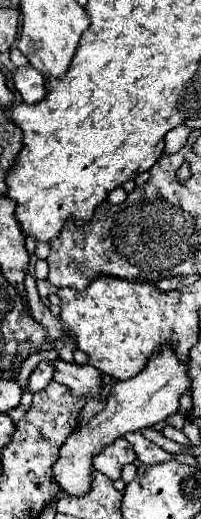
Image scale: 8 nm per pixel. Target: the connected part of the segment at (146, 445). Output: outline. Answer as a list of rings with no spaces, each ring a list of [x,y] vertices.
[[[141,431],[127,433],[124,437],[132,445],[133,449],[135,449],[137,459],[144,464],[152,465],[173,459],[171,453],[167,453],[165,449],[161,449],[157,443],[151,443]]]

